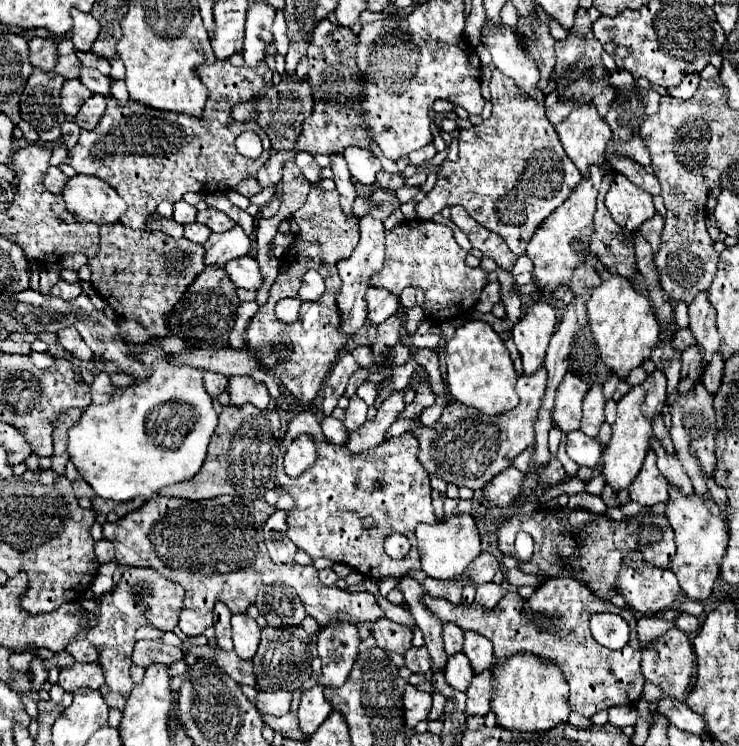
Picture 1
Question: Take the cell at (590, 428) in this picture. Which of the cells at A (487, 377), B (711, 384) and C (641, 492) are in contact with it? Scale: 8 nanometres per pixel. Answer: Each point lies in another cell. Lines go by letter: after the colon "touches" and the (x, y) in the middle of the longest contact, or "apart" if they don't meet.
A: apart
B: apart
C: apart

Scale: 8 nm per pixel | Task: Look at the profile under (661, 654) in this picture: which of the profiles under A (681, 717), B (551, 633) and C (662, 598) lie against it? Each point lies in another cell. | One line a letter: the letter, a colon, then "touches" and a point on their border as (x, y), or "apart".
A: touches (673, 698)
B: touches (640, 665)
C: apart

